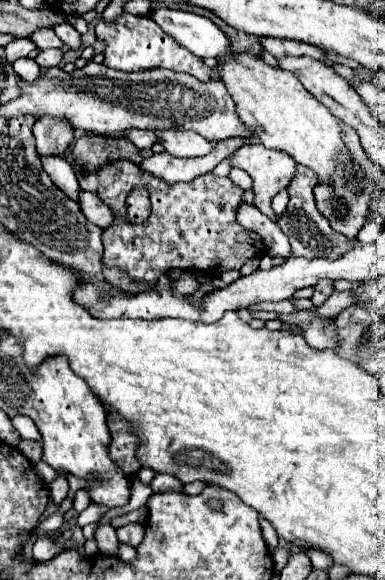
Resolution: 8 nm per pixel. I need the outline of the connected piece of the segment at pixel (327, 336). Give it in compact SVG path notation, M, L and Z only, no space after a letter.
M296 308L290 314L278 314L278 320L284 326L296 326L302 330L302 336L314 350L322 348L338 348L338 340L334 340L334 332L338 330L332 318L322 318L316 314L316 308Z

